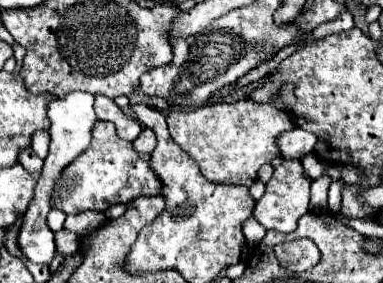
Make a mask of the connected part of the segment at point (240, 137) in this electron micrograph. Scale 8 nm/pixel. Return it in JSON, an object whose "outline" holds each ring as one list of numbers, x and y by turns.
{"outline":[[240,99,236,103,206,105,194,111,170,111,166,115,166,123,170,137,198,161,200,171,208,181,246,187,256,181,258,169,262,165,278,157,278,133,290,131,294,127,284,111,278,111,268,103,260,105,248,99]]}

